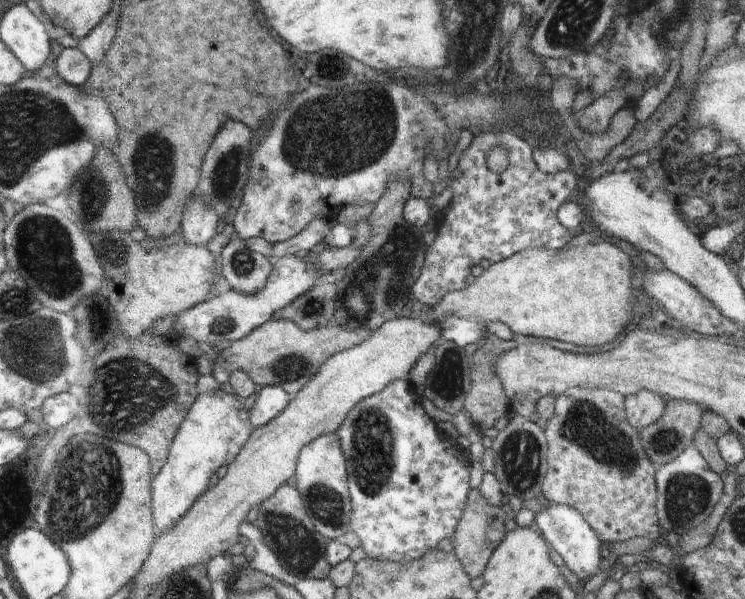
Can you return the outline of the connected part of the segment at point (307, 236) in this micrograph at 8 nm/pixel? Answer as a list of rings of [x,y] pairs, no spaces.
[[[316,218],[312,220],[302,232],[292,236],[290,240],[284,242],[274,242],[272,244],[271,258],[283,258],[286,255],[293,255],[298,251],[309,251],[315,245],[320,244],[325,238],[330,237],[329,233],[334,225],[331,220],[326,218]]]

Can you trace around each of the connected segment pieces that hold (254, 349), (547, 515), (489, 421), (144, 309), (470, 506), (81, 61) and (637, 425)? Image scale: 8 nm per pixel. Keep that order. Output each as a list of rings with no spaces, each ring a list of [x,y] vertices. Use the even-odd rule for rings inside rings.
[[[270,319],[244,338],[232,342],[228,348],[223,349],[220,356],[224,360],[224,368],[229,373],[242,370],[254,380],[258,389],[266,385],[278,386],[293,399],[310,382],[310,378],[318,374],[318,369],[322,368],[322,364],[333,354],[362,344],[374,332],[376,330],[366,328],[350,330],[333,322],[314,330],[302,330],[289,320]]]
[[[544,502],[540,512],[535,516],[535,521],[549,548],[560,554],[566,566],[580,582],[586,583],[599,572],[598,568],[602,559],[600,555],[601,541],[588,522],[574,508]]]
[[[495,334],[488,336],[488,339],[482,340],[479,348],[472,355],[470,361],[470,367],[472,370],[472,386],[468,396],[465,400],[465,408],[468,410],[473,422],[473,426],[478,429],[487,429],[494,427],[496,420],[504,418],[509,410],[508,398],[504,394],[504,386],[496,374],[496,360],[508,352],[508,350],[514,350],[518,346],[518,342],[512,340],[505,341],[498,338]]]
[[[85,230],[85,236],[104,265],[105,280],[101,290],[117,313],[118,325],[121,326],[119,334],[126,338],[138,338],[160,318],[176,316],[200,304],[212,290],[212,280],[216,278],[216,257],[206,246],[179,242],[151,250],[122,230],[106,234]]]
[[[479,488],[471,489],[460,522],[458,522],[458,526],[452,536],[454,543],[452,553],[460,560],[464,572],[471,579],[483,574],[490,556],[494,554],[494,550],[498,548],[498,545],[502,542],[502,538],[508,534],[508,530],[506,530],[504,524],[506,520],[506,513],[502,510],[501,505],[492,506],[484,498]]]
[[[82,46],[63,48],[53,61],[54,72],[62,80],[77,87],[83,87],[88,80],[91,64]]]
[[[645,390],[625,396],[625,412],[630,426],[640,431],[656,422],[664,414],[665,401],[659,394]]]

